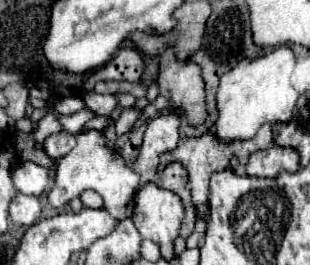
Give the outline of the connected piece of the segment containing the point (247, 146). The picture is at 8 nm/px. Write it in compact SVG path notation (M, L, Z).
M265 123L257 135L249 141L233 141L233 143L219 143L211 133L197 137L197 139L183 139L175 151L161 155L161 169L165 169L165 165L173 163L173 161L181 161L181 165L185 165L185 171L189 173L189 191L193 197L193 207L197 215L207 215L209 207L207 207L207 197L209 197L209 177L221 169L227 169L231 159L237 157L239 163L245 163L249 159L249 155L253 151L261 151L267 149L269 145L273 145L273 133L271 133L271 125Z

